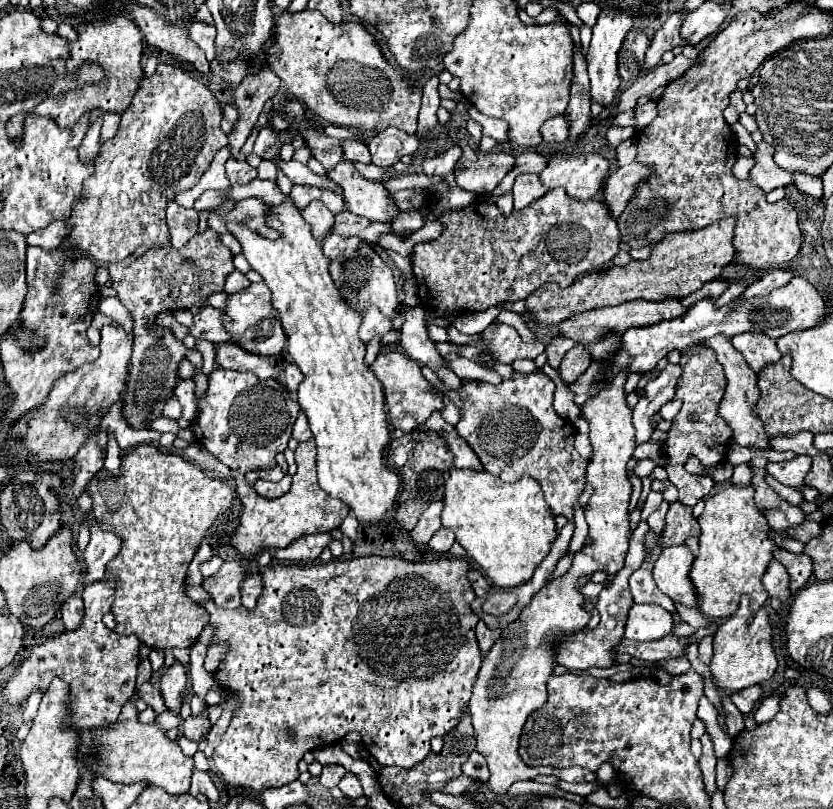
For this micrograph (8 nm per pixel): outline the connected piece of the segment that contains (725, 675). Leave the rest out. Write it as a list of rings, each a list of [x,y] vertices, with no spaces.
[[[744,595],[736,613],[726,619],[726,623],[714,633],[714,657],[710,663],[712,675],[716,677],[716,685],[732,695],[744,687],[762,683],[772,677],[776,671],[776,655],[772,645],[772,625],[766,607],[758,609],[758,613],[750,613],[750,597]]]

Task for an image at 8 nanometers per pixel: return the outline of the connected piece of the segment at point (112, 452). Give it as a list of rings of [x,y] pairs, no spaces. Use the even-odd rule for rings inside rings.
[[[114,437],[108,439],[108,455],[104,459],[104,469],[110,471],[110,473],[118,473],[120,471],[120,447],[116,443]]]

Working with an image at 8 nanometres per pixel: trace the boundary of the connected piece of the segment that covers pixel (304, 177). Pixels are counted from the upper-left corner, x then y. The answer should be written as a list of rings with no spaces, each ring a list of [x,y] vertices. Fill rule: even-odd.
[[[280,155],[274,159],[274,163],[284,171],[284,175],[288,175],[288,179],[290,179],[292,183],[300,183],[300,185],[316,185],[316,187],[324,187],[324,189],[330,189],[330,191],[342,195],[340,189],[336,189],[336,185],[332,185],[332,181],[328,181],[326,177],[314,173],[308,165],[302,165],[302,163],[294,161],[294,159],[284,161]]]

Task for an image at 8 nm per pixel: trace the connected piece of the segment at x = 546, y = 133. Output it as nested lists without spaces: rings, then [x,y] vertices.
[[[562,115],[560,117],[552,117],[548,123],[542,125],[540,133],[542,133],[544,141],[556,141],[556,143],[560,143],[560,141],[568,139],[570,125],[568,125],[566,117],[562,117]]]

